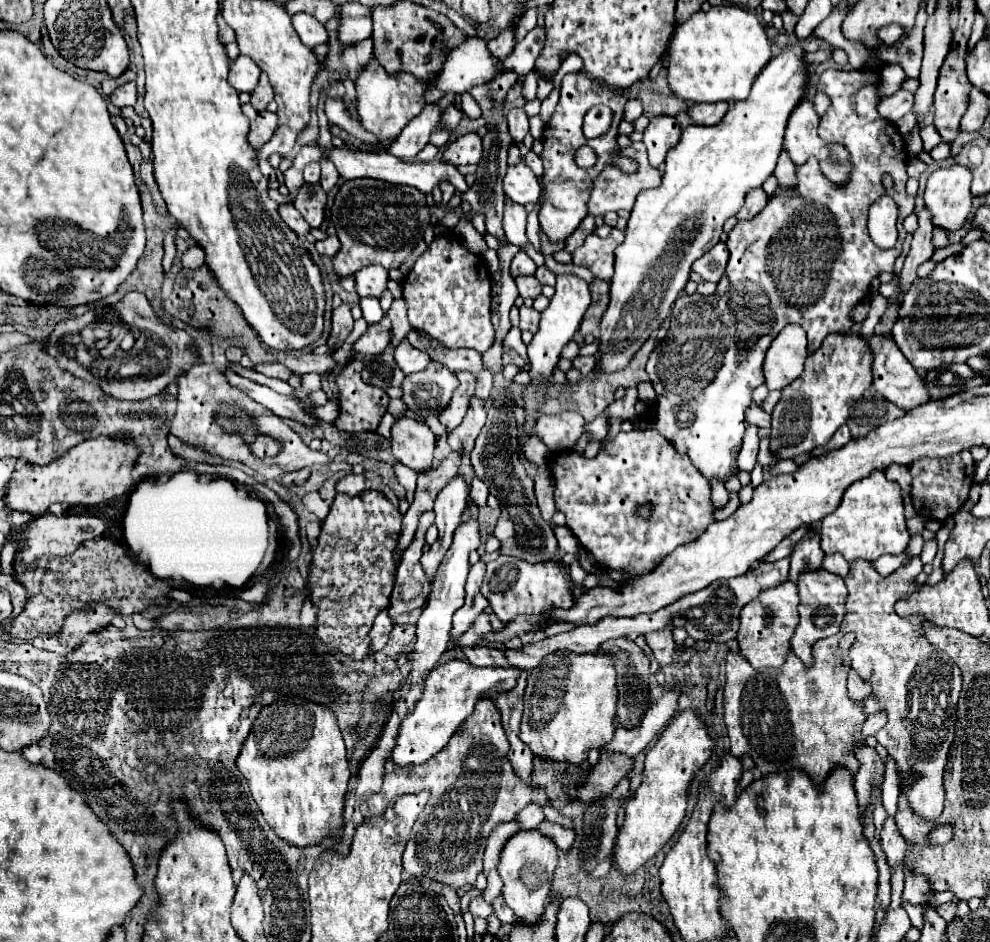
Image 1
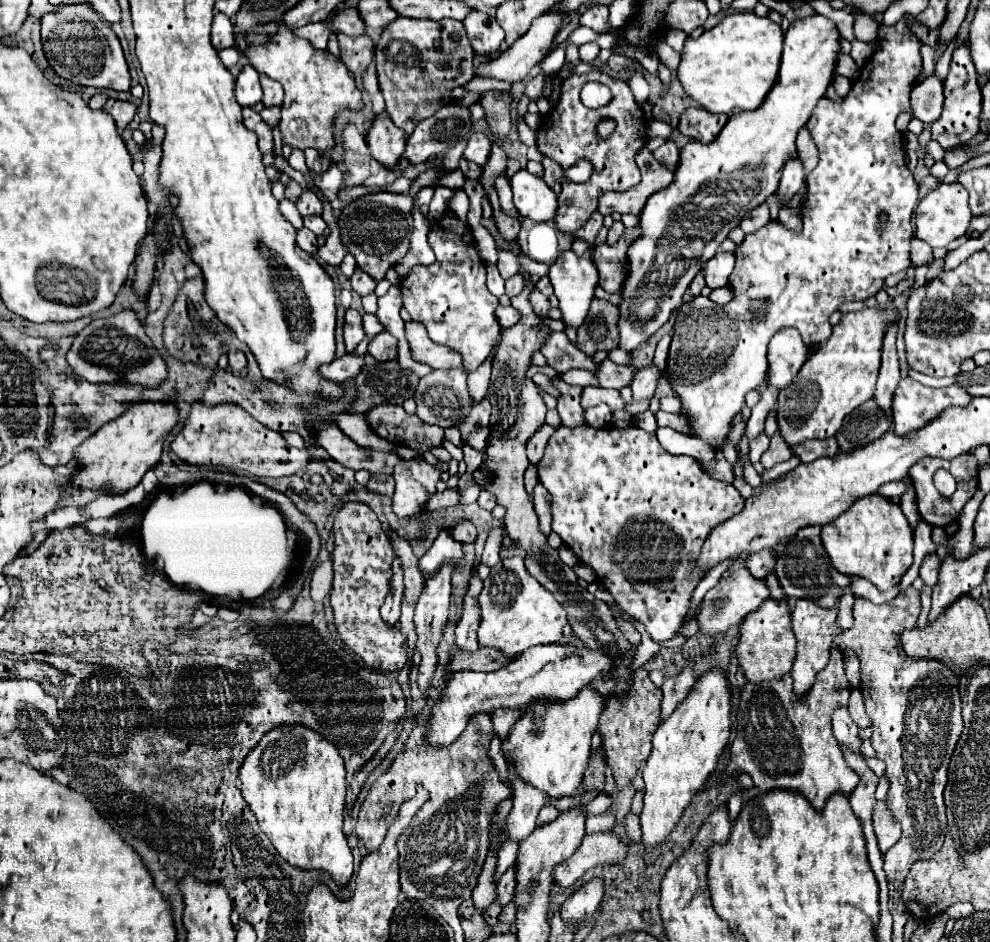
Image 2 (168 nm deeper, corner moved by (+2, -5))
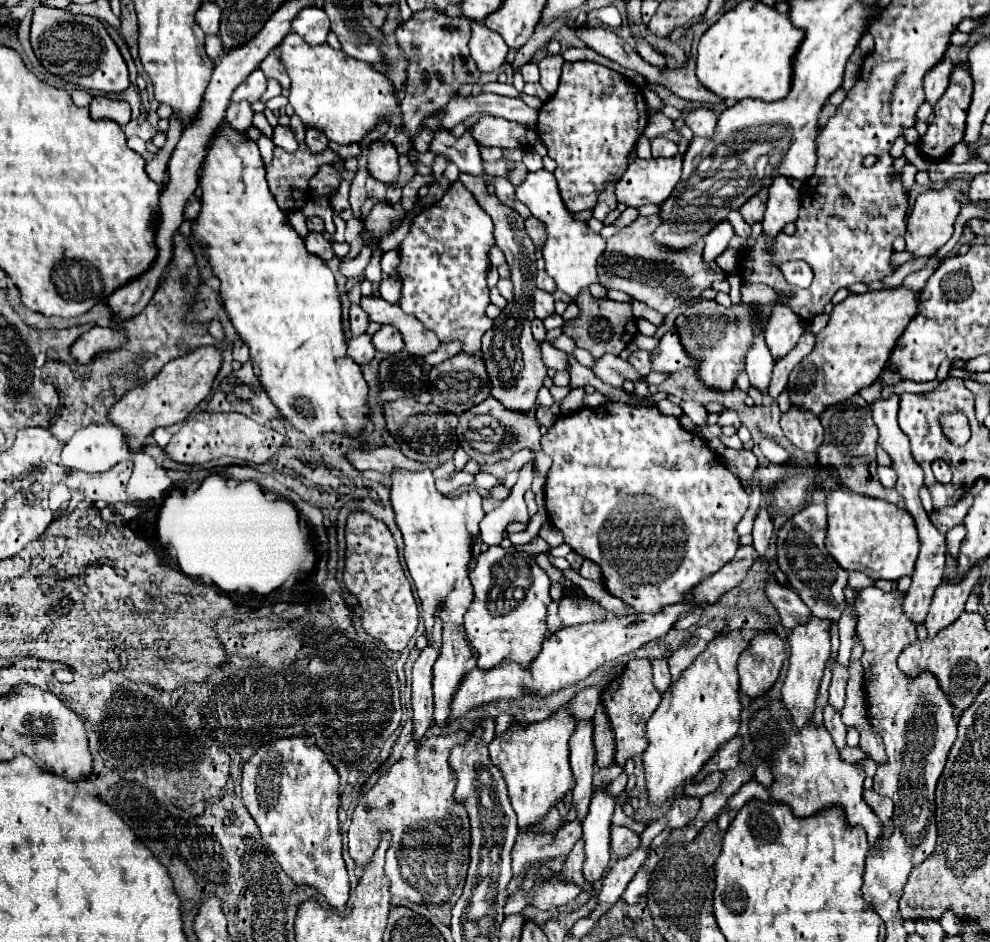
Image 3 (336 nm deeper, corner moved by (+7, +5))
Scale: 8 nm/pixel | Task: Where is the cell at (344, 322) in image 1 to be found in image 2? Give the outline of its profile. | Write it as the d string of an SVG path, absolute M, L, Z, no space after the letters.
M356 309L346 311L346 323L344 323L344 341L346 341L346 351L352 353L356 345L364 339L364 329L362 329L362 315Z

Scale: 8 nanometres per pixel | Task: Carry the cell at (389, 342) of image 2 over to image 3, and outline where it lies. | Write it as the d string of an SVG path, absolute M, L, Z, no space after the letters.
M381 325L381 329L373 335L373 345L377 351L397 353L403 349L403 339L401 333L397 333L397 329L393 329L391 325Z

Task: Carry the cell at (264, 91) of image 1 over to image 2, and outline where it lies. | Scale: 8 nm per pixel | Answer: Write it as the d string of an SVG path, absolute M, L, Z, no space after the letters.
M260 75L260 83L262 83L262 89L264 89L264 99L262 103L266 107L272 107L272 105L282 105L282 99L284 99L284 89L278 81L270 79L268 75Z

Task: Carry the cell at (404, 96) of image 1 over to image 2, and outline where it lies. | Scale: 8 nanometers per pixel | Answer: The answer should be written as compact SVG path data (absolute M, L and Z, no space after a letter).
M384 113L378 115L372 127L368 129L366 143L370 149L370 155L388 169L394 169L404 153L404 131L392 123L392 119Z

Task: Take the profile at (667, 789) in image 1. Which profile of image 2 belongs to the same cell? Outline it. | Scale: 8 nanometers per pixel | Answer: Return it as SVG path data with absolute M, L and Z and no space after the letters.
M710 669L700 675L690 695L678 705L678 709L664 719L654 737L652 753L646 761L644 777L644 809L640 813L642 841L646 849L656 847L672 833L680 821L682 811L690 805L692 797L700 791L708 775L714 771L724 747L730 739L730 713L732 713L732 689L724 671Z

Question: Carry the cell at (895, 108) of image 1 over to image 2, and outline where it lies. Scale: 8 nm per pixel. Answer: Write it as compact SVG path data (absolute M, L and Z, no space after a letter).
M938 73L928 75L912 89L912 111L922 123L934 123L942 113L944 103L944 79Z

